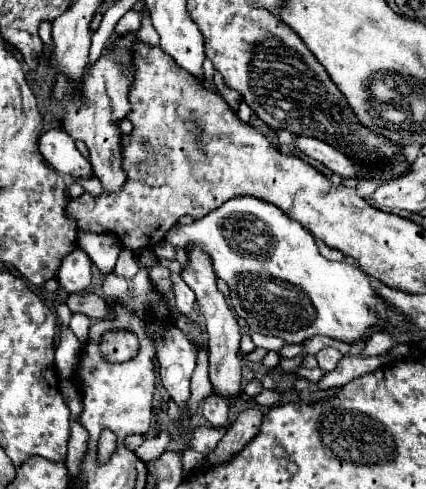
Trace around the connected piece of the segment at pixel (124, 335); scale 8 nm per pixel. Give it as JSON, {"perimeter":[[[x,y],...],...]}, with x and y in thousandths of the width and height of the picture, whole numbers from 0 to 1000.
{"perimeter":[[[258,675],[258,679],[244,679],[235,695],[239,732],[258,744],[277,744],[315,732],[324,720],[324,708],[329,708],[329,695],[305,675]]]}

